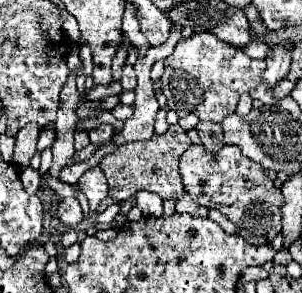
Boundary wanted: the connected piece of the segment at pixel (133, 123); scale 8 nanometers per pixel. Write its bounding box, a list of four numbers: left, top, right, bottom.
[113,27,181,145]

